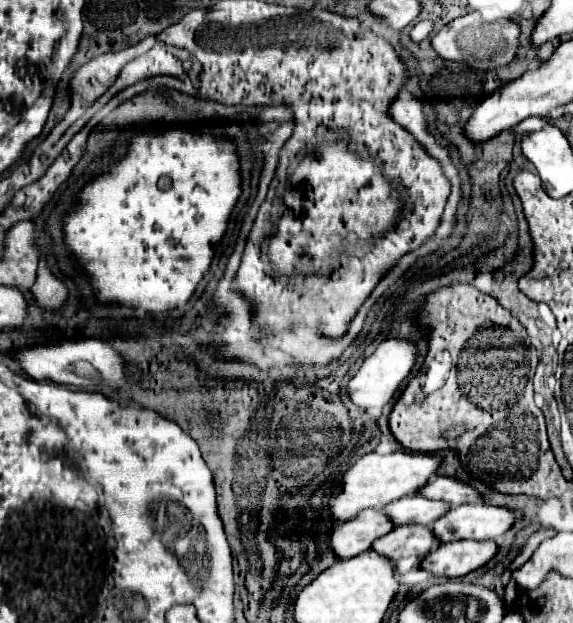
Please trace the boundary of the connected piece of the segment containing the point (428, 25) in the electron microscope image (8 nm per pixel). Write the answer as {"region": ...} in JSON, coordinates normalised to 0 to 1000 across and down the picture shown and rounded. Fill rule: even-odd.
{"region":[[[733,34],[733,37],[726,37],[723,47],[716,50],[716,63],[719,63],[723,69],[733,69],[736,63],[743,63],[743,59],[750,56],[754,43],[757,43],[754,34]]]}

